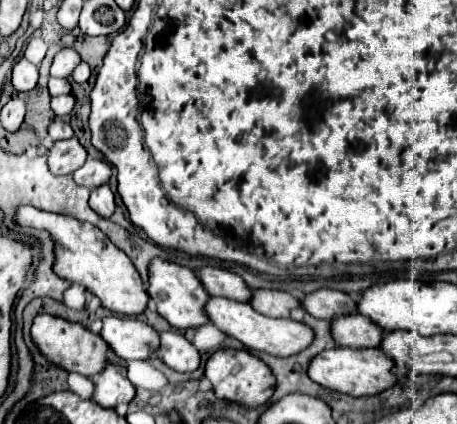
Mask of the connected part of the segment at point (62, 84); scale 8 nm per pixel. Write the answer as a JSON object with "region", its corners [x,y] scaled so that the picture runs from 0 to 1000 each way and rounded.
{"region":[[[107,184],[107,217],[112,226],[133,226],[155,217],[155,198],[142,184]]]}

